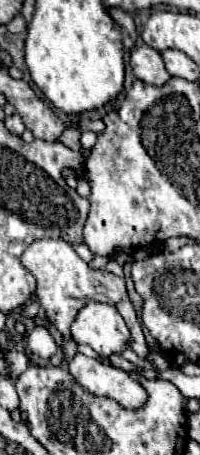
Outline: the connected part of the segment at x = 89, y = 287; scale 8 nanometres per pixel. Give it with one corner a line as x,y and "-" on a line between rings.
48,238
48,240
32,242
22,254
22,264
34,274
38,282
38,288
36,288
38,302
46,310
50,322
62,334
64,338
62,352
64,352
66,362
70,362
78,352
78,344
70,338
70,324
74,320
74,314
86,300
96,300
96,302
106,302
106,304
116,304
118,300
122,300
126,296
124,278
118,278
106,270
92,270
74,252
74,248
62,238

